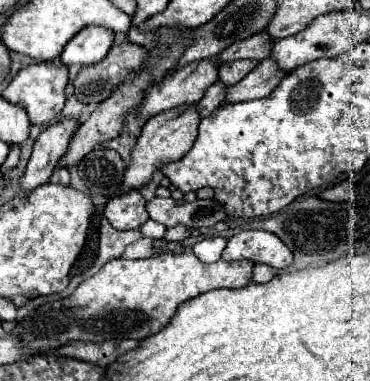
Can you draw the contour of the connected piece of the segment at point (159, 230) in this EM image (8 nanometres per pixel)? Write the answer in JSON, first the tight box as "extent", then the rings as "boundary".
{"extent":[140,219,166,239],"boundary":[[[148,219],[148,221],[146,221],[142,227],[140,227],[140,231],[142,231],[142,237],[162,239],[162,237],[164,237],[166,227],[164,227],[164,225],[160,225],[160,223],[156,223],[156,221],[152,221],[152,219]]]}

